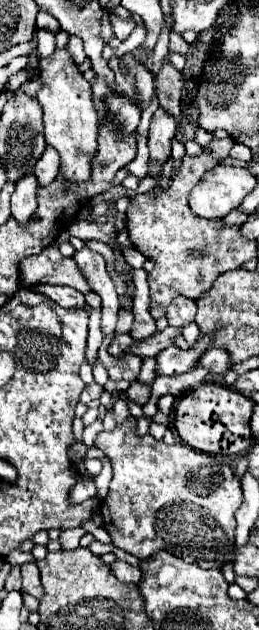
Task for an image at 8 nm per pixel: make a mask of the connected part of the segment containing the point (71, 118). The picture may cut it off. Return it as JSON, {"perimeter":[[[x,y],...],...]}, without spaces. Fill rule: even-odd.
{"perimeter":[[[56,50],[52,58],[40,58],[40,78],[32,78],[30,82],[22,84],[22,92],[30,98],[38,98],[44,110],[44,138],[46,144],[54,146],[60,154],[60,176],[66,184],[84,184],[92,176],[92,160],[98,154],[98,116],[94,114],[94,104],[90,98],[90,82],[84,80],[80,72],[90,69],[91,63],[85,59],[78,68],[70,58],[68,50]],[[40,90],[40,92],[38,92]],[[38,92],[38,96],[36,96]]]}

